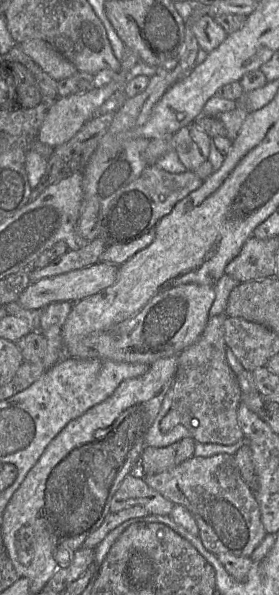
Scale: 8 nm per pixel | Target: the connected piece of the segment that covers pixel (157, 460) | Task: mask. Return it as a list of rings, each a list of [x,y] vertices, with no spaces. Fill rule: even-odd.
[[[192,437],[181,439],[166,447],[146,446],[140,457],[141,475],[154,475],[181,464],[194,456],[196,441]]]

